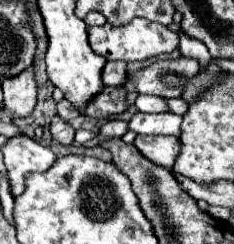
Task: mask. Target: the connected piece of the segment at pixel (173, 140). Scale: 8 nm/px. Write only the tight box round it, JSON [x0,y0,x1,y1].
[134,135,180,167]

